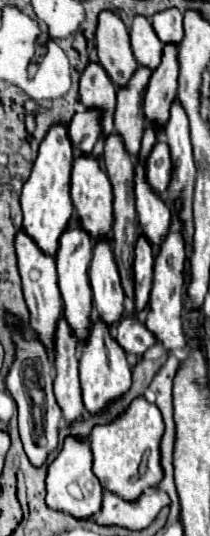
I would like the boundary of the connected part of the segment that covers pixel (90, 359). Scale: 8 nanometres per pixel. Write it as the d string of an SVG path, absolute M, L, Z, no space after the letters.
M94 319L90 327L90 337L86 343L82 343L82 357L80 357L80 383L82 383L82 397L86 411L96 415L108 409L118 399L122 399L130 389L130 375L132 373L124 349L112 339L110 329L100 319Z

